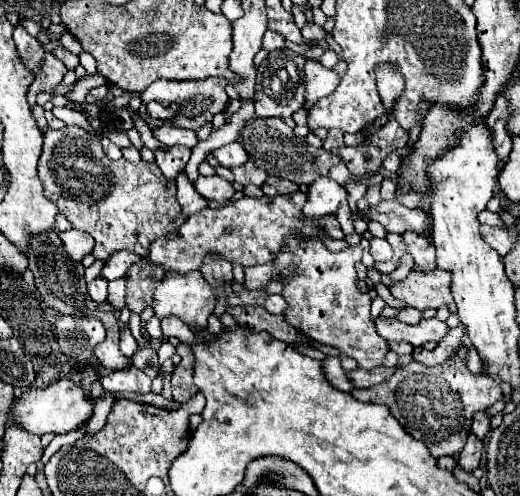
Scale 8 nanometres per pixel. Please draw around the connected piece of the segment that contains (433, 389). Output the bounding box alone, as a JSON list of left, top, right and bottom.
[352,356,502,458]

